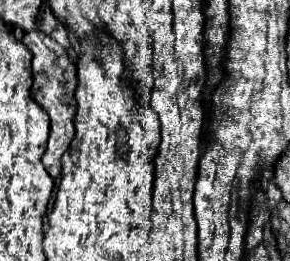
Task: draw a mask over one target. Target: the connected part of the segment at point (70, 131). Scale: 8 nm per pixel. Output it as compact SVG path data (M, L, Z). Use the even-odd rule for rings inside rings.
M39 31L25 33L23 43L33 53L31 95L41 105L41 109L45 109L51 117L51 135L47 141L47 151L43 155L43 165L45 165L47 173L53 179L57 179L61 173L61 157L67 151L67 147L75 135L75 127L73 127L73 117L75 117L75 109L77 109L77 103L75 103L75 87L77 87L75 65L69 61L67 51L57 41L47 37L45 33L39 33Z

